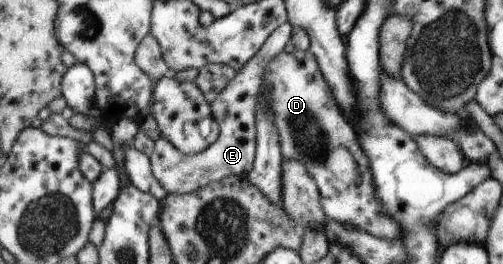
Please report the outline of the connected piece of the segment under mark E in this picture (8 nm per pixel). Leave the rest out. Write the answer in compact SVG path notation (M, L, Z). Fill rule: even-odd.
M286 22L273 31L262 49L239 71L237 76L211 103L213 118L220 128L218 139L210 147L197 154L185 154L161 137L155 142L150 157L151 168L160 185L171 194L187 194L198 191L212 182L243 176L251 172L256 157L256 105L258 87L262 83L264 67L270 60L283 52L289 43L292 26Z

